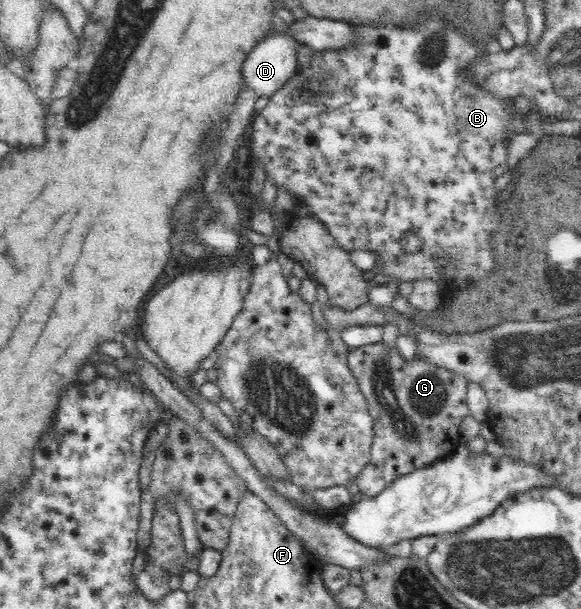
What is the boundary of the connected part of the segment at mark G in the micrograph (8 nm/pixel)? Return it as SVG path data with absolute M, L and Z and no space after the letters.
M382 341L375 342L375 344L365 344L365 346L359 348L350 348L347 362L351 372L359 383L360 391L365 395L365 400L368 401L368 411L374 420L374 437L372 440L372 448L370 450L370 461L361 469L361 472L354 480L362 495L369 497L379 496L379 494L389 486L390 482L393 482L400 476L416 471L417 469L427 467L435 461L439 461L441 458L450 455L458 447L460 444L459 427L462 423L463 417L469 414L468 404L466 403L468 380L464 376L461 376L452 370L447 370L442 366L435 366L427 361L427 359L421 359L419 356L415 356L413 360L404 361L404 358L399 354L397 346L396 348L389 348L389 346L385 345Z

